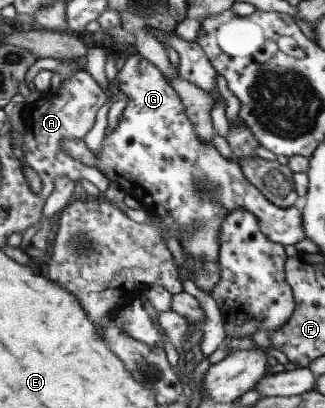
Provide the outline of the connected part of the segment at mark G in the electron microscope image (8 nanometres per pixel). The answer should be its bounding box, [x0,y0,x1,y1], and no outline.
[64,52,304,295]

